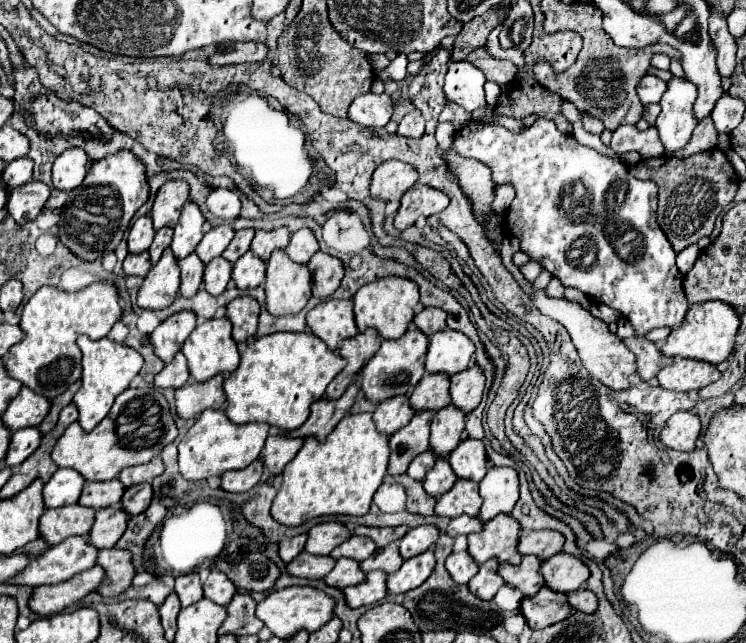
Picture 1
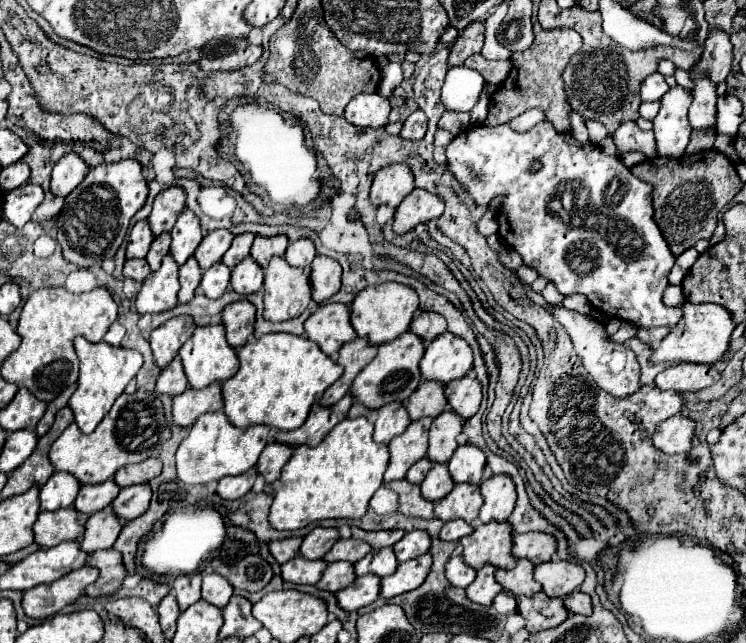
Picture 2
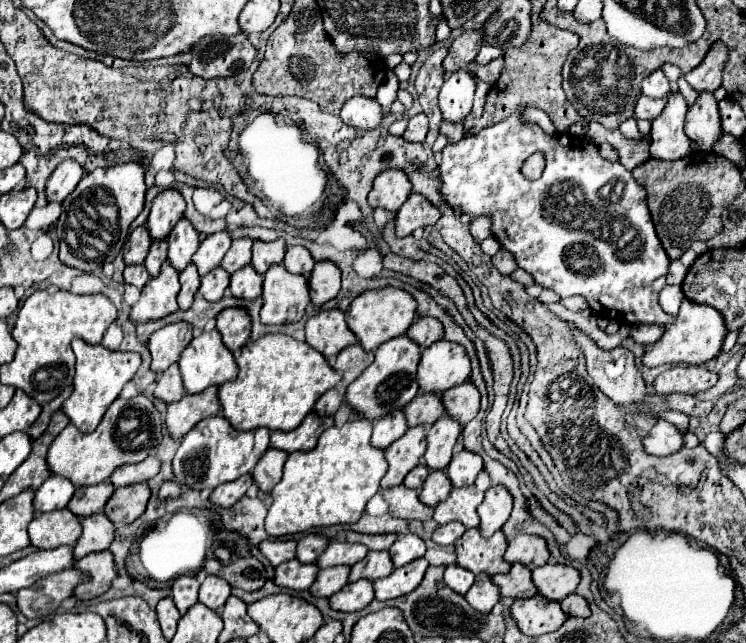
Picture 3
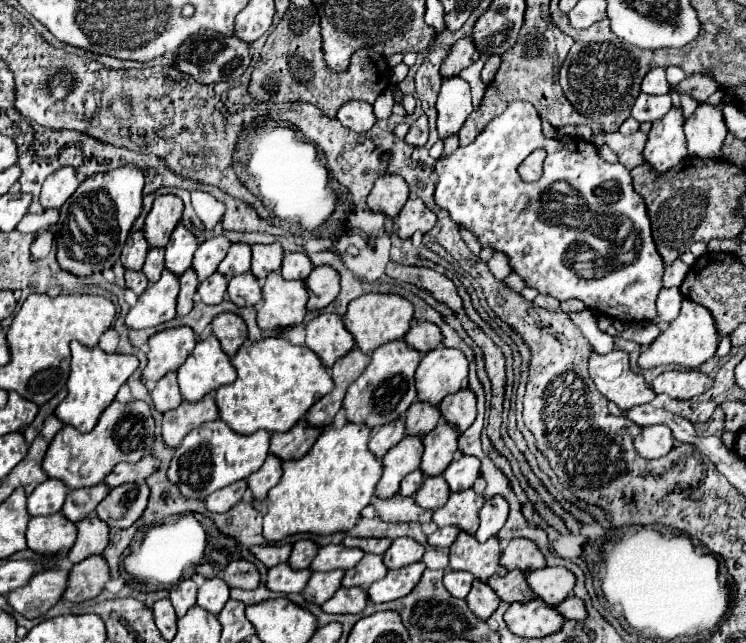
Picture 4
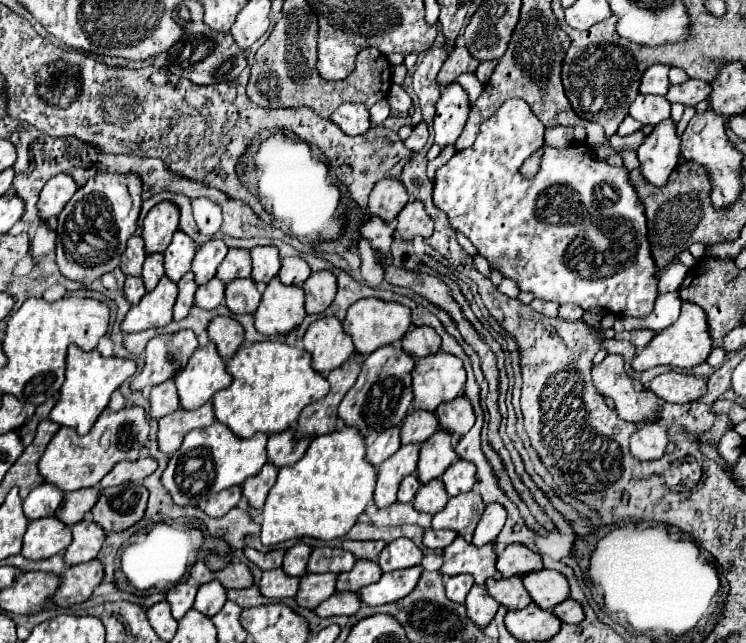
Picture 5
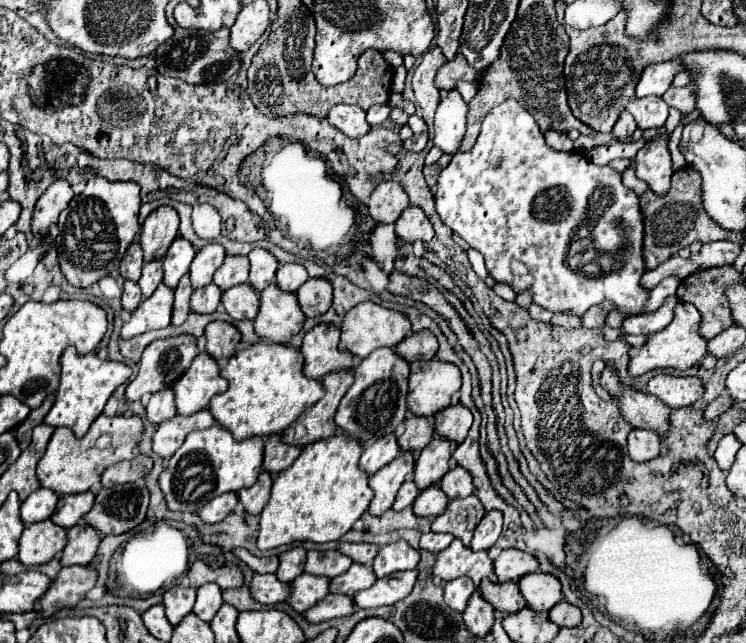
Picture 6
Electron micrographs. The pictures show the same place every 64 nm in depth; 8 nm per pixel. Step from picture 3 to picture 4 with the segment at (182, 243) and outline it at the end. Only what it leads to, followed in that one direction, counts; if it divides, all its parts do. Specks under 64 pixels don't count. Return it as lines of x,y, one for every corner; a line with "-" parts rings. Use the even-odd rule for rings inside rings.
180,222
166,246
166,268
176,276
182,276
184,270
190,268
192,256
198,248
198,238

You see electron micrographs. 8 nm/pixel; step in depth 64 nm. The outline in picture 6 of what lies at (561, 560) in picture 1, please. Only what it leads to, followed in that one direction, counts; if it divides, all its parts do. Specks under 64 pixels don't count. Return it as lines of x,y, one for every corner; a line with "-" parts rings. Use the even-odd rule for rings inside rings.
534,572
520,578
520,592
526,598
528,606
532,606
536,612
548,612
564,598
560,580
544,572

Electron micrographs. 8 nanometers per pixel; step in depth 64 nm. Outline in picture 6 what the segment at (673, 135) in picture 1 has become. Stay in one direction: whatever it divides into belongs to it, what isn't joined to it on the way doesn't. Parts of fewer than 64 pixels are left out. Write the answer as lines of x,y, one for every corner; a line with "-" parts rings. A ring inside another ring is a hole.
660,128
660,134
652,138
644,148
636,154
636,176
644,180
656,194
664,194
670,188
672,176
672,158
668,150
670,132

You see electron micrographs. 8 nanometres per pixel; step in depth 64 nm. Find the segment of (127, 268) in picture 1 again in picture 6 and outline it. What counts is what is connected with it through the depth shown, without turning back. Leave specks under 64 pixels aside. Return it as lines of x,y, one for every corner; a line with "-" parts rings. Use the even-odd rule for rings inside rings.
126,280
124,282
124,294
122,294
122,306
124,310
134,310
142,300
142,292
140,292
140,286
138,282
132,282
132,280

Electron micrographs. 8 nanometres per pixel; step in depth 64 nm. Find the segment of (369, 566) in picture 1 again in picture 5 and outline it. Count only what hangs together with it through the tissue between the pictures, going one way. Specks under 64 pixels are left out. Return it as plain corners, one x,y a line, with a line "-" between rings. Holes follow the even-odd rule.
358,560
350,572
342,572
338,576
336,590
352,590
358,592
360,588
378,582
382,576
382,568
376,560

